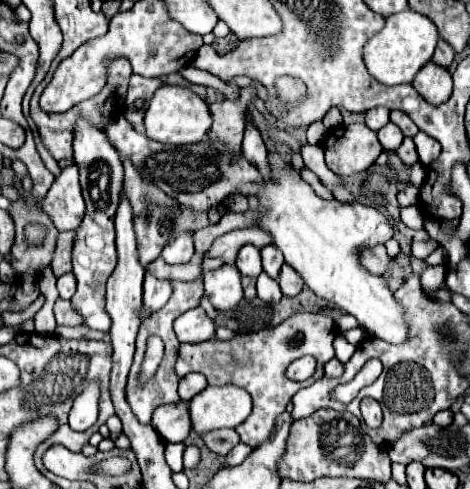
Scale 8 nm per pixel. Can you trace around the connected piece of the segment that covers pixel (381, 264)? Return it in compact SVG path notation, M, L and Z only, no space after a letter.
M377 245L377 247L373 247L373 249L363 251L361 259L363 259L363 267L369 267L369 271L375 273L375 275L389 275L389 273L391 273L393 261L391 261L391 257L387 255L385 245Z

